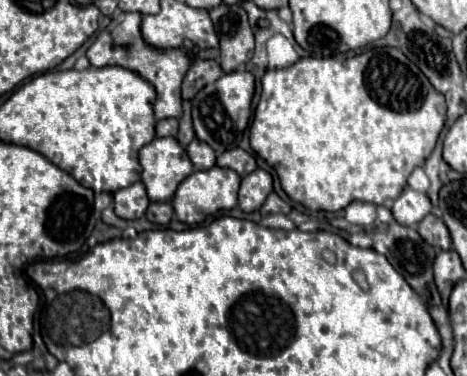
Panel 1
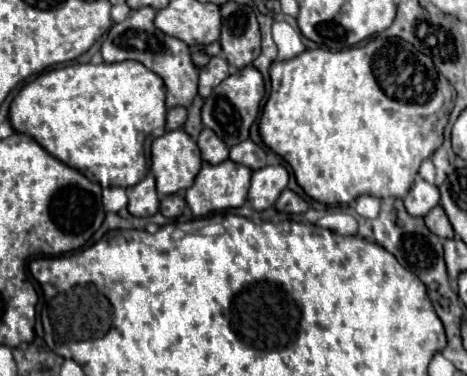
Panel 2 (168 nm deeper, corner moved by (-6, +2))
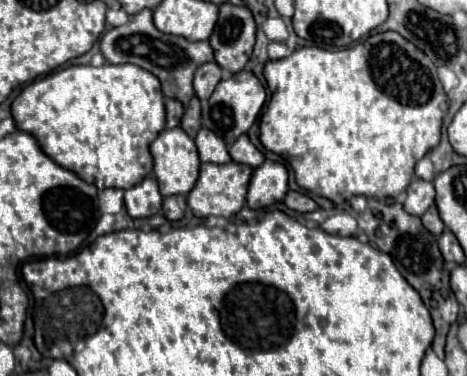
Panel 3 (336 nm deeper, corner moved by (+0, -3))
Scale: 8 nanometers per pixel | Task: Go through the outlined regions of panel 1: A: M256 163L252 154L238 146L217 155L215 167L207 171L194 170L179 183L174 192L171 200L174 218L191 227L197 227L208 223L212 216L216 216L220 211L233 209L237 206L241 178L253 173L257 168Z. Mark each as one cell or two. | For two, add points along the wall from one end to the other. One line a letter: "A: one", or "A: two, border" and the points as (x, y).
A: two, border (215, 166), (230, 168), (241, 177)

